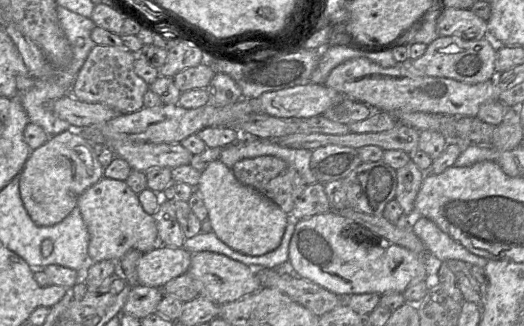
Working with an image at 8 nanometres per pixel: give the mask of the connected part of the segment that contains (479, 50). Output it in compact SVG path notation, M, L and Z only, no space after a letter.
M457 35L438 37L427 45L425 53L407 63L426 76L452 78L467 84L476 84L492 80L497 75L495 70L497 44L490 38L464 40Z

